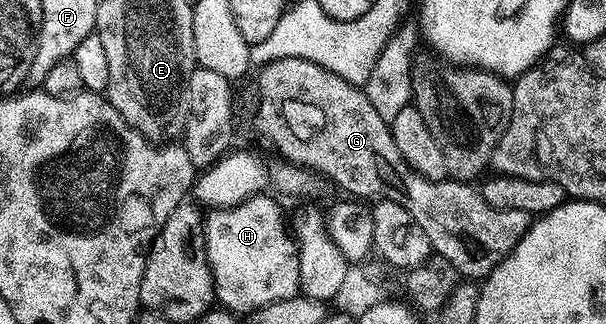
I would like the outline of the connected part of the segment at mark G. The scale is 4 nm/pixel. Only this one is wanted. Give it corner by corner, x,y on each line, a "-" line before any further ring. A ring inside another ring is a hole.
298,58
270,62
261,67
257,74
261,98
258,102
258,126
283,154
283,159
314,172
320,170
355,199
367,200
373,194
378,194
376,196
408,208
412,220
416,220
416,224
424,228
424,236
428,236
431,251
448,260
448,264
452,264
452,268
456,268
463,279
485,280
530,231
532,215
528,212
515,212
512,208
492,208
492,204
484,200
481,189
475,188
469,182
429,182
427,178
416,173
406,163
404,156
400,156
400,148
396,148
396,140
392,140
388,123
372,108
363,87
353,86
348,80
341,79
335,72
325,70
320,64

